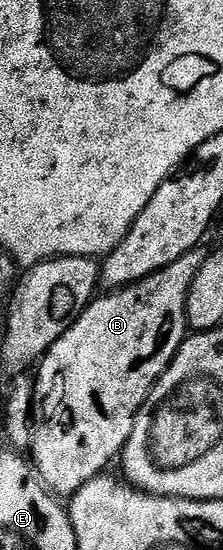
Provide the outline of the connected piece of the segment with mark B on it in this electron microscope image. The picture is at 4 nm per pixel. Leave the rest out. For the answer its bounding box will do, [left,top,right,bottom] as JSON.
[31,247,207,498]

